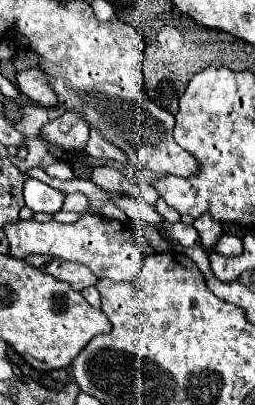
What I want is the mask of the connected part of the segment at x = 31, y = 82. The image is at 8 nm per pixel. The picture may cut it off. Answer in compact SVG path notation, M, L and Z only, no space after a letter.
M39 68L23 70L17 74L19 90L41 106L57 106L57 94L49 88L45 74Z

